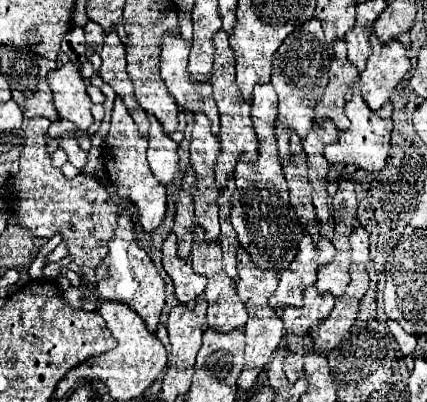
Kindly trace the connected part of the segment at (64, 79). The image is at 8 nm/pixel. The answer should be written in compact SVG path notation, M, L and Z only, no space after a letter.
M66 63L62 69L50 71L46 75L48 87L54 97L54 107L62 119L72 121L78 129L88 129L94 119L90 113L90 97L86 93L84 79L74 63Z

